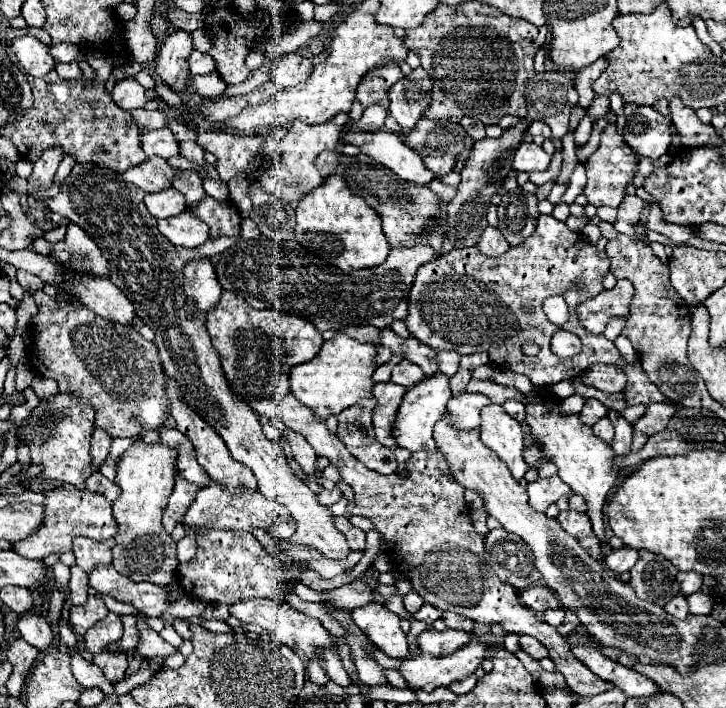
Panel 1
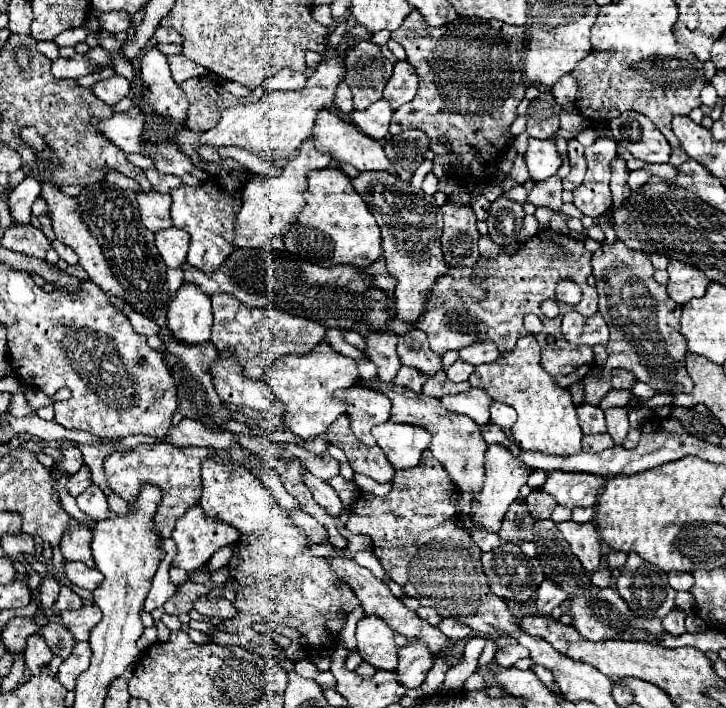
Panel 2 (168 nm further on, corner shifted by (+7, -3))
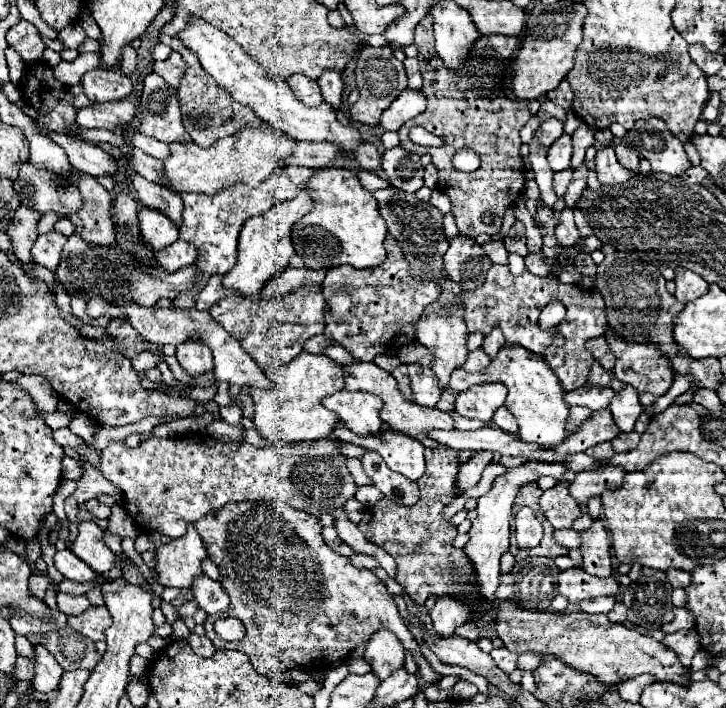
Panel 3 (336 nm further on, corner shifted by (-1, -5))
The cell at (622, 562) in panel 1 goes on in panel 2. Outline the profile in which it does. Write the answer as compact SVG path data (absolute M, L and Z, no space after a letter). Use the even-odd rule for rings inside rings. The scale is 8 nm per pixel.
M600 568L592 574L592 584L596 586L610 586L610 580L612 580L612 570L610 568Z

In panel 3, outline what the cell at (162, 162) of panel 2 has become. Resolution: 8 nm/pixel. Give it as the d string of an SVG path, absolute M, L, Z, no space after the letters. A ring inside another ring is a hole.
M136 132L132 138L130 138L132 146L144 150L146 154L158 158L158 160L166 160L168 158L168 146L156 138L146 138L146 136L140 136L140 132Z

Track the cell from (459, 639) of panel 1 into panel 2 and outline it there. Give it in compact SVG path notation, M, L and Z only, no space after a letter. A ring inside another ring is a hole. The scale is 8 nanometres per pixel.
M408 642L398 650L398 682L402 682L406 688L418 688L432 664L432 654L428 654L420 642Z

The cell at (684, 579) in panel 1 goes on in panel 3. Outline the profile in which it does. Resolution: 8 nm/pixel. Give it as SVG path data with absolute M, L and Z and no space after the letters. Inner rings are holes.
M666 570L666 576L668 576L668 582L672 586L686 588L690 584L690 572L684 572L684 570Z

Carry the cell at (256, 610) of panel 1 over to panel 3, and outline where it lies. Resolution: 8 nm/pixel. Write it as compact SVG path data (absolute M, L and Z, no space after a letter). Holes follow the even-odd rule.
M206 574L198 576L192 584L194 600L206 614L218 614L228 608L228 594L224 592L222 584L216 580L210 580Z

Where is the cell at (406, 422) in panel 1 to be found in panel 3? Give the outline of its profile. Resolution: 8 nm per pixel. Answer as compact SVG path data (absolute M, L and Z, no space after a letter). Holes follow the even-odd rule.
M386 432L382 436L356 436L352 444L378 452L390 470L406 476L408 480L418 480L424 474L424 446L400 432Z

